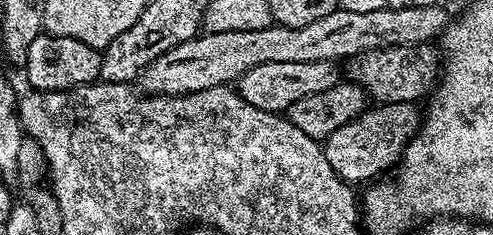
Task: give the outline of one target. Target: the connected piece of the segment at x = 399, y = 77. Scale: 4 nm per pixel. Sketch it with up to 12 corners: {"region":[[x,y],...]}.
{"region":[[428,44],[383,46],[351,63],[380,104],[431,95],[442,54]]}

